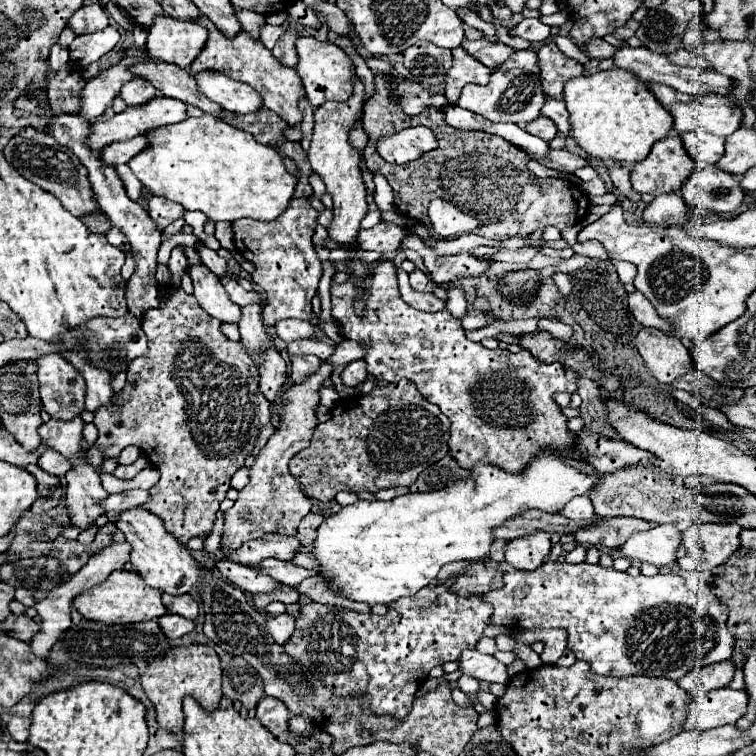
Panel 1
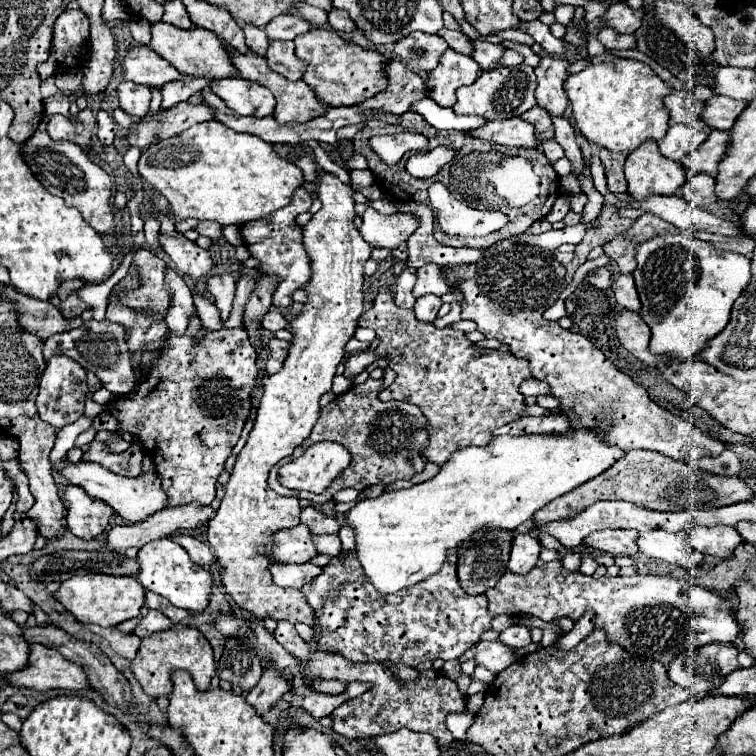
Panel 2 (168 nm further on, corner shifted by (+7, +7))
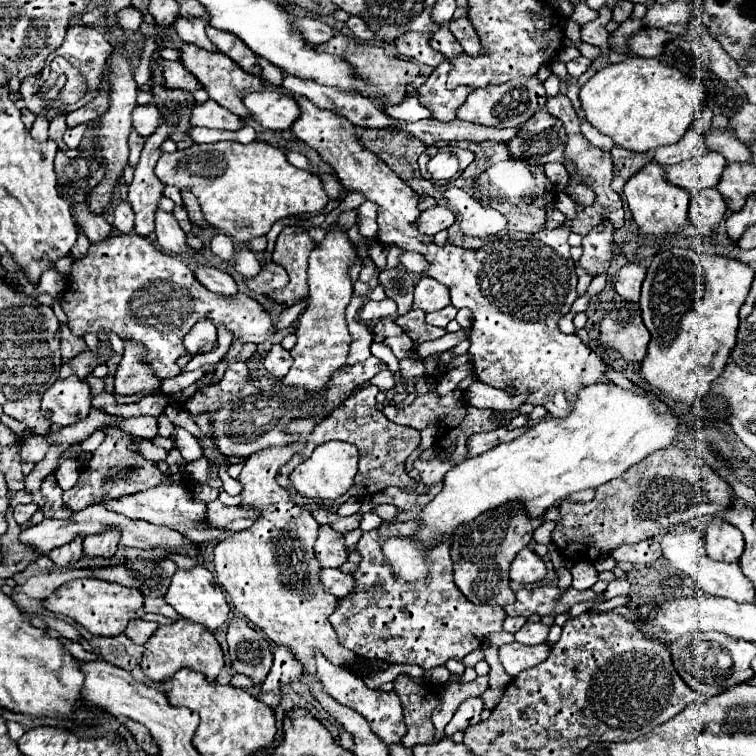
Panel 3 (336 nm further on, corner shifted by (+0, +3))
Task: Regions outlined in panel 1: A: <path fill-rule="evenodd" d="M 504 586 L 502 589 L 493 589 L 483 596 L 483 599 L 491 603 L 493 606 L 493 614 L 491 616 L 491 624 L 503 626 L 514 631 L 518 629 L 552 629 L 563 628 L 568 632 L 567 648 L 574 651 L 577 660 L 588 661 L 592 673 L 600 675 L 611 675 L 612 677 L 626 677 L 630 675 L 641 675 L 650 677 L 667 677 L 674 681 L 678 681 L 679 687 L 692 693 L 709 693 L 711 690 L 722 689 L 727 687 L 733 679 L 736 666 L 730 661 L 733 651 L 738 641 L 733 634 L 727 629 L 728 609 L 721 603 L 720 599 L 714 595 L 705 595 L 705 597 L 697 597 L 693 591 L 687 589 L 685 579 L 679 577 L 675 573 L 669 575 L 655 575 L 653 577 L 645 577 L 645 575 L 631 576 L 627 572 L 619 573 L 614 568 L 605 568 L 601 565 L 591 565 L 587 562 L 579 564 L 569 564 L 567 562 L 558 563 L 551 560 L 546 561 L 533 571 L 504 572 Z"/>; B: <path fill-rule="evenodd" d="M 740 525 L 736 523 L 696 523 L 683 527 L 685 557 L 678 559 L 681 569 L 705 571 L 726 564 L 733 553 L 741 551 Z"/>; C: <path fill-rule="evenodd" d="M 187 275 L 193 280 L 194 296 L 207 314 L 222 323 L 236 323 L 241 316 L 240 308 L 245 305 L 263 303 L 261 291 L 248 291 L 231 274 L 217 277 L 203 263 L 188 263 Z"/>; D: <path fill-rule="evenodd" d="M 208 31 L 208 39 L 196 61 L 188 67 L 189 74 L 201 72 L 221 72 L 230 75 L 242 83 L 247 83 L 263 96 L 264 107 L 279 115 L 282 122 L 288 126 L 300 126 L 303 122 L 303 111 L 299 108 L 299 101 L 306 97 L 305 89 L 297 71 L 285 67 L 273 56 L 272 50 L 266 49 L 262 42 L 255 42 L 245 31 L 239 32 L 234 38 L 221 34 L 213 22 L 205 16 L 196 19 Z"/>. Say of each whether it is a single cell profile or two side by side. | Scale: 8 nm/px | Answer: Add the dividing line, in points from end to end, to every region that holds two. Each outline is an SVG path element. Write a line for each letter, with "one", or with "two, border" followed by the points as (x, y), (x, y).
A: two, border (729, 660), (697, 666), (677, 680)
B: one
C: two, border (220, 278), (226, 294), (239, 308)
D: one

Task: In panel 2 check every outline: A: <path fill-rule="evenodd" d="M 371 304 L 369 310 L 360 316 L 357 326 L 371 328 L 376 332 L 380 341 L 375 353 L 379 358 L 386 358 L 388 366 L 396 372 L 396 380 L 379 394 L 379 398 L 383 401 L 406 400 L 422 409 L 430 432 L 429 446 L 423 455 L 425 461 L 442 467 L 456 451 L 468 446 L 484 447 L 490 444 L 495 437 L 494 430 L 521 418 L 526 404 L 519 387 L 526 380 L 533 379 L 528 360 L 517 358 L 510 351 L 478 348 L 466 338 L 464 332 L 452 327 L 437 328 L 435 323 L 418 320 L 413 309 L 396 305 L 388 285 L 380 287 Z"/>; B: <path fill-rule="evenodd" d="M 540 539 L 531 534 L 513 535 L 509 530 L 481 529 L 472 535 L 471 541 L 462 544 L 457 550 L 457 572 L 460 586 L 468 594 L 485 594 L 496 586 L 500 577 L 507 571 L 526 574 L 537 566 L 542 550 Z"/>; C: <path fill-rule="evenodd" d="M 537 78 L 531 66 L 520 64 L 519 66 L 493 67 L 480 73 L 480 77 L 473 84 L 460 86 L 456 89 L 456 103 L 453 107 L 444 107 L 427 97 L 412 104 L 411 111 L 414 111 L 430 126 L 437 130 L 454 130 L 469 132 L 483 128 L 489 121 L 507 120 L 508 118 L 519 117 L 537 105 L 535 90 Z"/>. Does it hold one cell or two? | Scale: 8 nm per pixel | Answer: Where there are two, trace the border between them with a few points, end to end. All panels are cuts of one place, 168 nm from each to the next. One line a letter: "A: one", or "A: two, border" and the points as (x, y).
A: one
B: two, border (513, 535), (506, 564), (507, 570)
C: two, border (451, 109), (459, 114), (477, 114), (483, 116), (488, 121)

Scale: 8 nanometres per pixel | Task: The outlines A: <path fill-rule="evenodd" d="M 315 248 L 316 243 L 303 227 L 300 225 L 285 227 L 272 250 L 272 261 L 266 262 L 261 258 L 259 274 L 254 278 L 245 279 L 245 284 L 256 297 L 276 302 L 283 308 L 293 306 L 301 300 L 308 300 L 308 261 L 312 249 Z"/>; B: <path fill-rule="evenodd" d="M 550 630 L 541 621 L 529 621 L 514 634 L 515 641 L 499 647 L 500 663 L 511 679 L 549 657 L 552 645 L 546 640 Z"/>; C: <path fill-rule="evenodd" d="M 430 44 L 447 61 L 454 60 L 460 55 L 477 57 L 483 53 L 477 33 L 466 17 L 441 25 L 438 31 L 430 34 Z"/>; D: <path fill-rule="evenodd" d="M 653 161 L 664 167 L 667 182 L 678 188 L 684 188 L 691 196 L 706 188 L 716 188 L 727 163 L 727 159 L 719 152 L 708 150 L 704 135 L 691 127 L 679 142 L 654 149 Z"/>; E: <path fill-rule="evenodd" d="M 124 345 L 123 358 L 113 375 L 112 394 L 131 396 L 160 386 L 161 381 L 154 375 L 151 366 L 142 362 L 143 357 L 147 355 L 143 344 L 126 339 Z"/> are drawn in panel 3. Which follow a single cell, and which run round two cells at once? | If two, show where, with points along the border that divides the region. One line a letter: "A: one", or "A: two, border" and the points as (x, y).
A: two, border (272, 261), (275, 261), (286, 272), (288, 281), (283, 287), (271, 290), (265, 297)
B: two, border (515, 641), (527, 645), (545, 643)
C: two, border (447, 24), (448, 29), (462, 48), (464, 54)
D: two, border (708, 150), (699, 156), (664, 167)
E: one

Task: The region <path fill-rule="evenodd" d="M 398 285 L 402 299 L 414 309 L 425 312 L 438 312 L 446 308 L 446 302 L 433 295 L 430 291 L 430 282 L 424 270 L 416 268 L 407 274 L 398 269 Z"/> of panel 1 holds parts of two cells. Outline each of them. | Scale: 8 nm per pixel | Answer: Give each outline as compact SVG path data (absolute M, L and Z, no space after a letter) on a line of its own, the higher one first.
M398 269L397 276L402 299L414 309L425 312L438 312L446 308L446 302L435 297L432 291L419 292L412 289L411 284L409 284L409 274L403 269Z
M416 268L409 274L409 284L415 291L423 292L430 289L430 282L424 270Z

